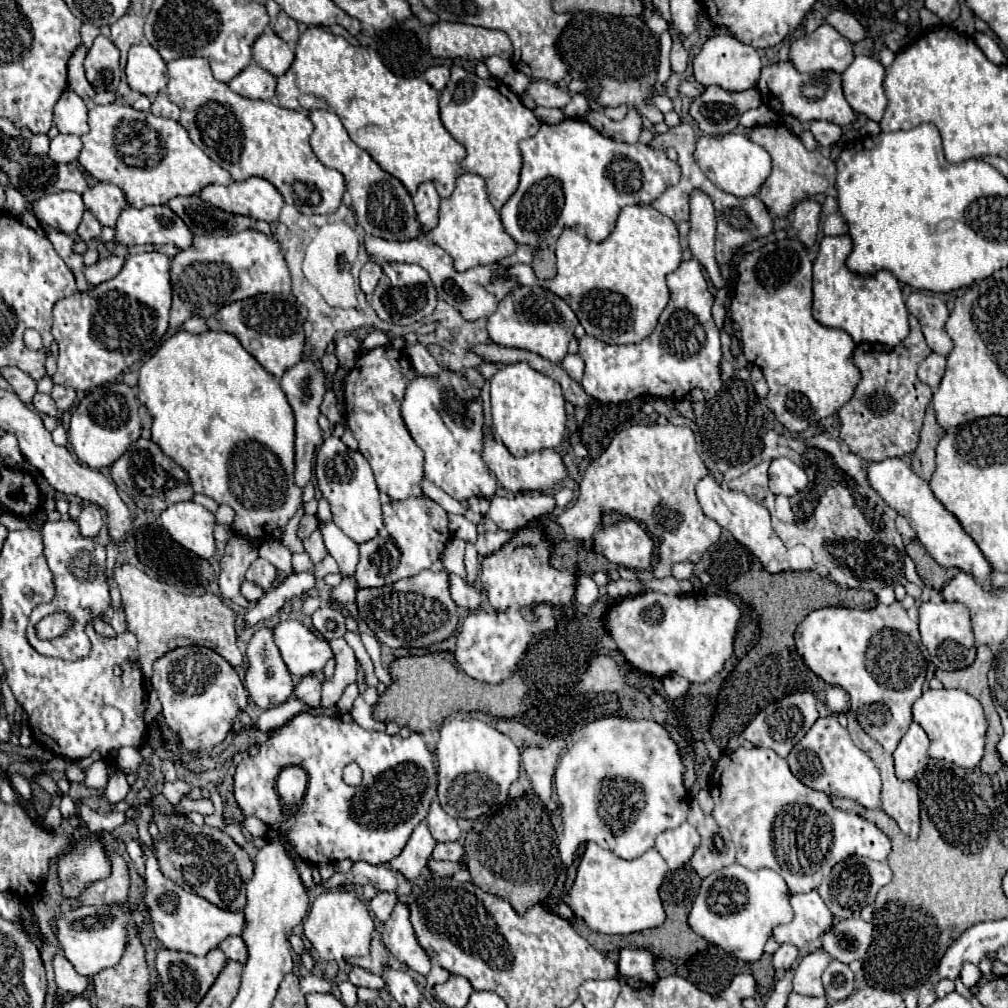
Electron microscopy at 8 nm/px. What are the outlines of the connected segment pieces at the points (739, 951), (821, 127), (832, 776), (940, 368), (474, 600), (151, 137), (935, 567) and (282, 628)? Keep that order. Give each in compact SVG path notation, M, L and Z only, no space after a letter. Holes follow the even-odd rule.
M732 863L702 881L688 915L688 925L708 943L714 943L742 961L754 963L764 953L764 943L772 929L780 923L792 921L792 907L788 899L788 887L776 871L766 867L750 871L740 863Z
M814 121L814 123L808 123L808 129L812 131L812 135L816 137L816 141L822 147L834 145L840 139L840 135L842 135L840 127L834 125L834 123L830 123L830 121Z
M836 715L820 717L812 725L812 729L802 737L802 741L798 741L792 747L788 755L788 765L794 777L798 777L810 789L824 791L826 795L834 795L834 797L852 799L866 809L880 807L880 773L874 761L854 745L848 731L838 723ZM812 755L820 759L822 767L816 767L816 761L812 761Z
M930 353L918 367L918 379L936 391L944 371L946 371L946 357L938 353Z
M450 575L450 595L458 607L468 609L468 611L476 611L482 605L480 591L458 575Z
M108 103L88 111L88 125L90 133L82 137L84 147L78 155L80 167L98 181L118 185L130 207L164 205L176 195L194 195L206 185L232 181L228 171L190 141L188 131L178 121L136 111L124 103Z
M914 539L906 545L906 553L914 561L916 571L920 575L920 579L924 581L924 585L934 591L942 591L942 587L958 573L958 569L944 569L942 565L938 565L918 539Z
M286 619L274 625L274 643L280 649L282 661L296 677L318 673L332 657L332 649L324 639L316 639L312 629L296 619Z

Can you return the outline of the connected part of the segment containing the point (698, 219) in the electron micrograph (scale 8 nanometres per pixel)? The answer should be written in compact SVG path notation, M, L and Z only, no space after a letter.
M696 189L690 193L688 243L690 243L690 249L694 253L694 259L698 259L704 265L714 287L722 289L724 279L722 279L718 263L714 259L714 235L716 235L716 217L714 217L712 199L704 191Z

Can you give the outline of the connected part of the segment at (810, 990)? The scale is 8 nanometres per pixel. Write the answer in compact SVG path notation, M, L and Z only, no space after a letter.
M816 951L806 955L798 965L796 965L796 975L794 975L794 993L806 995L806 997L822 997L824 987L822 987L822 971L828 967L832 957L826 951Z

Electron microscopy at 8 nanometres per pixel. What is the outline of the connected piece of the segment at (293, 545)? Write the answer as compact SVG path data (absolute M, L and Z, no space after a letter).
M303 508L298 509L296 515L290 519L288 525L285 527L282 543L290 550L291 553L302 553L304 547L302 541L297 537L297 529L301 518L304 515Z

